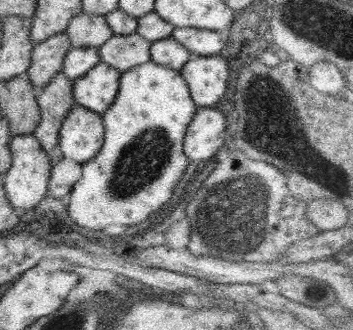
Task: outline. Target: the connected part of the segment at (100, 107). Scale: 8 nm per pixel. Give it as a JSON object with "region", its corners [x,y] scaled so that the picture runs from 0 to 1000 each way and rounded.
{"region":[[[275,191],[207,245],[212,312],[289,348],[317,318],[337,267],[340,218],[300,191]]]}

